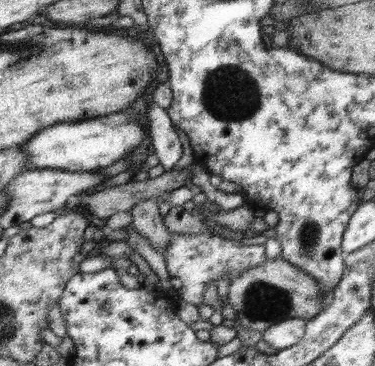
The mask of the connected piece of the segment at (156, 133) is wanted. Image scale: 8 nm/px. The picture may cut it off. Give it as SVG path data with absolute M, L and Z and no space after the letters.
M148 98L147 130L164 171L171 171L183 153L178 134L165 108Z

